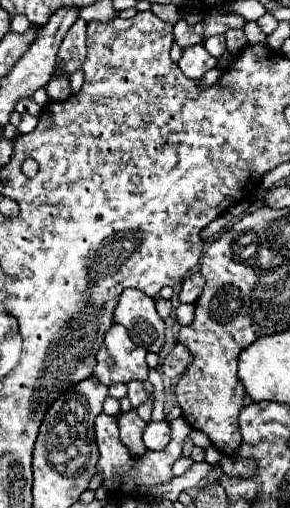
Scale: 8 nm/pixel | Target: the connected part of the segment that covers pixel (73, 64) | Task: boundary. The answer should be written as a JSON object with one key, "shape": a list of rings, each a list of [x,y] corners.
{"shape":[[[79,18],[71,30],[67,32],[61,48],[59,48],[59,70],[65,74],[73,74],[83,66],[85,60],[85,20]]]}

